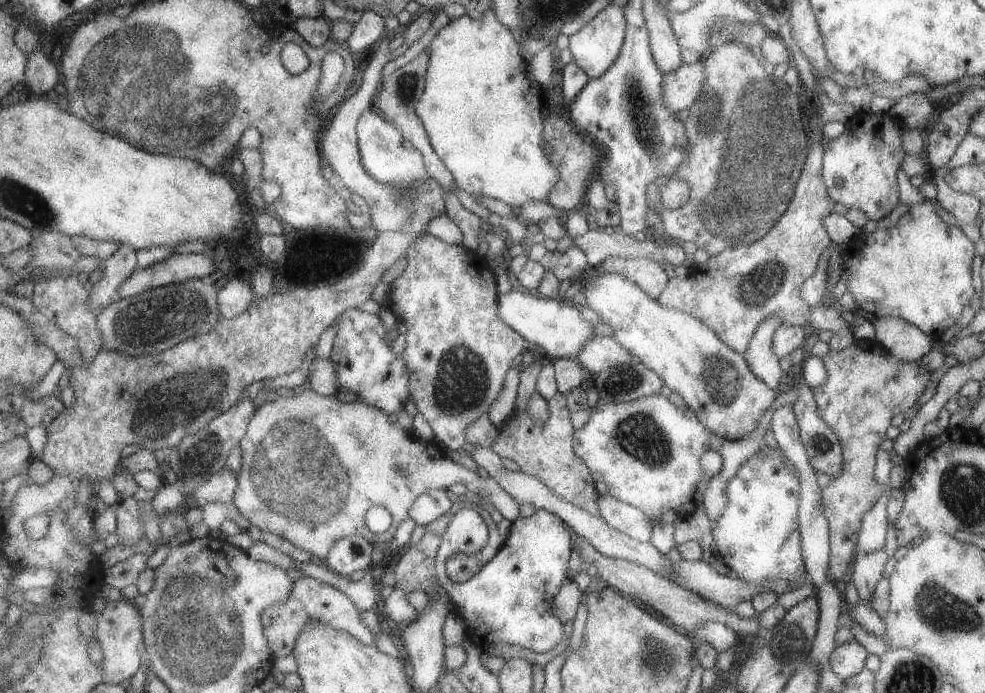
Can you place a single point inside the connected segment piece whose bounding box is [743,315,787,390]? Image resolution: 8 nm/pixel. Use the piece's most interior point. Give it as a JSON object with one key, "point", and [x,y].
{"point":[762,361]}

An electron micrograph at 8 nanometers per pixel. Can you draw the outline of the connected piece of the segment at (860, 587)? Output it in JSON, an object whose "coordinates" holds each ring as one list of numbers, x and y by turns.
{"coordinates":[[885,549,871,553,856,552,849,580,856,587,860,601,863,603,868,603,872,598,878,581,883,577,884,565,888,558]]}

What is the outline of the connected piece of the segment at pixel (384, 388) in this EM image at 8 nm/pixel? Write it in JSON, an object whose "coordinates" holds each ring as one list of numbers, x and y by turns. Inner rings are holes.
{"coordinates":[[348,309,336,322,338,332,332,360,338,375,339,388,354,392,358,400,389,415,398,415,406,410,407,404,413,398,413,374,407,358,402,353,396,354,392,350,393,342,386,340,386,318,360,309]]}

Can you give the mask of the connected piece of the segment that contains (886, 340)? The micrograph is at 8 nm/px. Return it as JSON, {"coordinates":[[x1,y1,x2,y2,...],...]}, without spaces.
{"coordinates":[[857,311,856,316,862,316,872,323,876,341,886,348,886,352,900,361,906,363,920,361,925,354,932,350,935,343,916,325,911,325,904,319,874,316,863,311]]}

